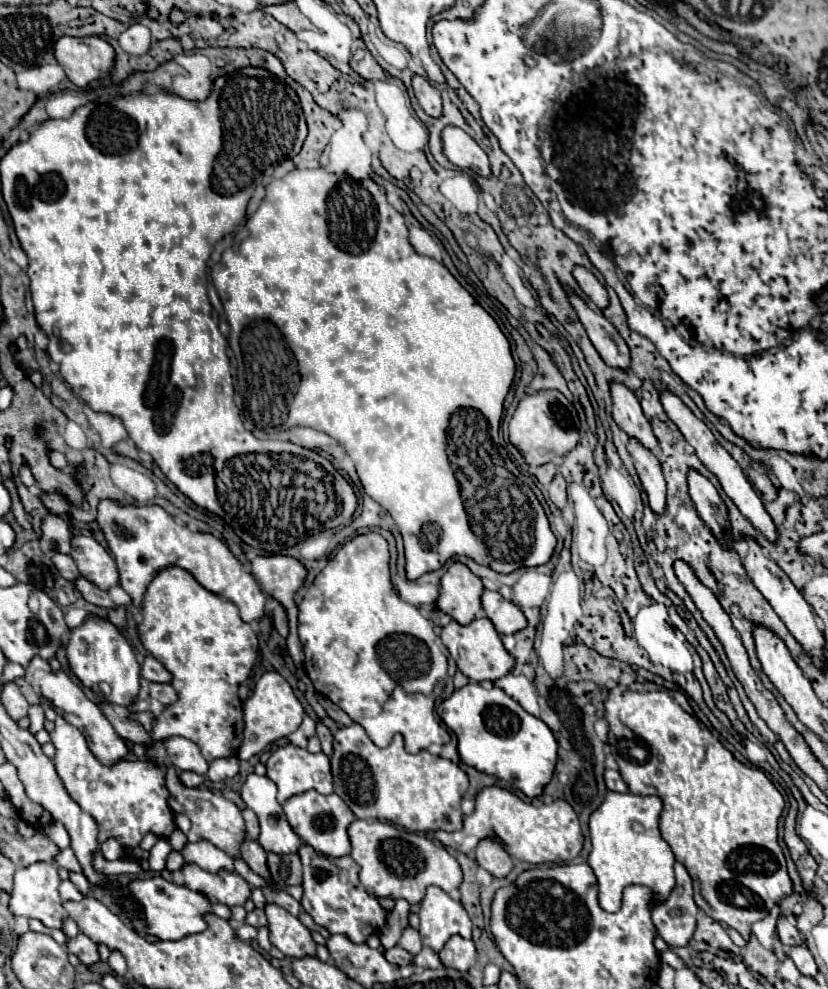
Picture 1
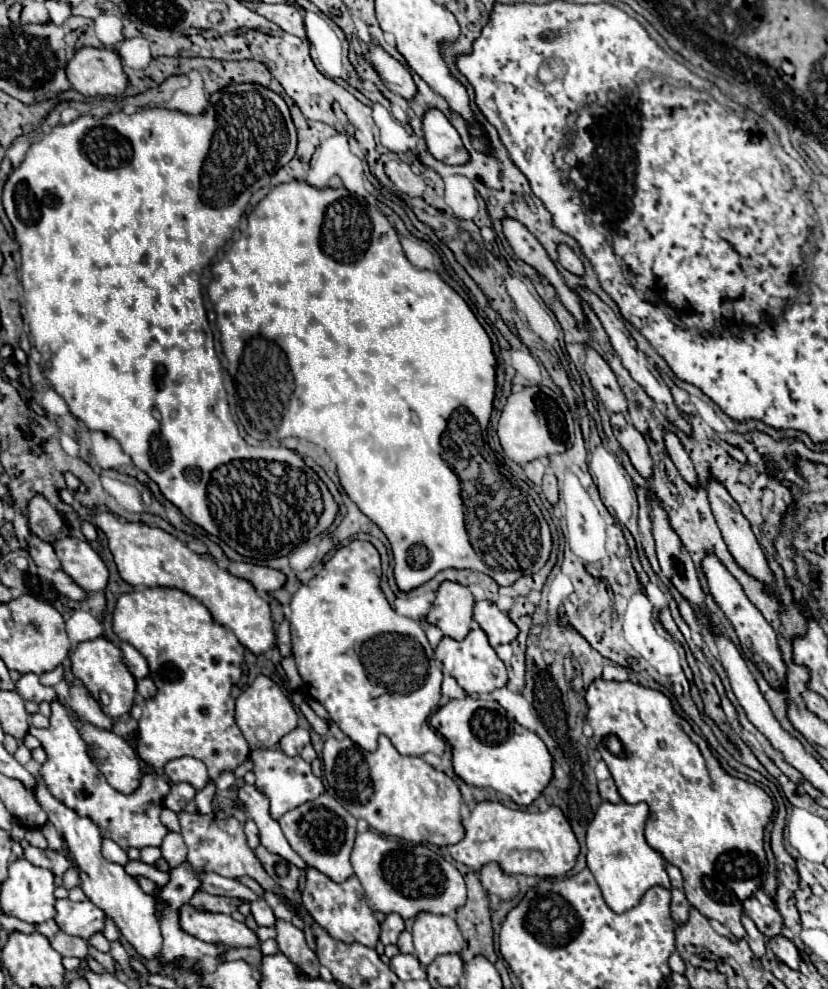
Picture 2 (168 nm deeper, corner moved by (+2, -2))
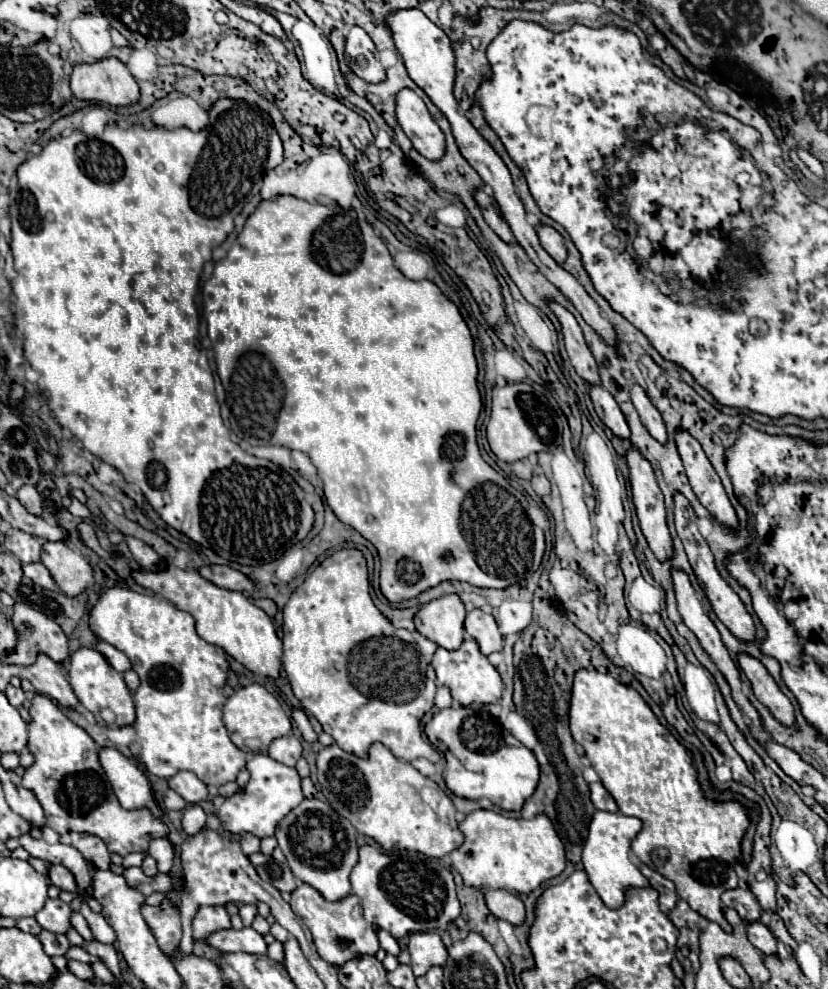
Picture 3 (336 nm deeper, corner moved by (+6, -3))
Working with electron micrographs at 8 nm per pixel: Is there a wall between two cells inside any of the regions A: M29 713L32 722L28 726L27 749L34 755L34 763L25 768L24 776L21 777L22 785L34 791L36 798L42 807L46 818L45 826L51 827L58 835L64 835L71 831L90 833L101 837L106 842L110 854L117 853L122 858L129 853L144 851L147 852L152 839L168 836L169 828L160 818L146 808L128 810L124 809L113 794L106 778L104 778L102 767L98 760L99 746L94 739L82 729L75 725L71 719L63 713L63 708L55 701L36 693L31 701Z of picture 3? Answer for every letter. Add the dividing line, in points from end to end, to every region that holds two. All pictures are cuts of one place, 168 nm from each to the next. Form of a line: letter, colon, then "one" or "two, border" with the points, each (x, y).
A: one

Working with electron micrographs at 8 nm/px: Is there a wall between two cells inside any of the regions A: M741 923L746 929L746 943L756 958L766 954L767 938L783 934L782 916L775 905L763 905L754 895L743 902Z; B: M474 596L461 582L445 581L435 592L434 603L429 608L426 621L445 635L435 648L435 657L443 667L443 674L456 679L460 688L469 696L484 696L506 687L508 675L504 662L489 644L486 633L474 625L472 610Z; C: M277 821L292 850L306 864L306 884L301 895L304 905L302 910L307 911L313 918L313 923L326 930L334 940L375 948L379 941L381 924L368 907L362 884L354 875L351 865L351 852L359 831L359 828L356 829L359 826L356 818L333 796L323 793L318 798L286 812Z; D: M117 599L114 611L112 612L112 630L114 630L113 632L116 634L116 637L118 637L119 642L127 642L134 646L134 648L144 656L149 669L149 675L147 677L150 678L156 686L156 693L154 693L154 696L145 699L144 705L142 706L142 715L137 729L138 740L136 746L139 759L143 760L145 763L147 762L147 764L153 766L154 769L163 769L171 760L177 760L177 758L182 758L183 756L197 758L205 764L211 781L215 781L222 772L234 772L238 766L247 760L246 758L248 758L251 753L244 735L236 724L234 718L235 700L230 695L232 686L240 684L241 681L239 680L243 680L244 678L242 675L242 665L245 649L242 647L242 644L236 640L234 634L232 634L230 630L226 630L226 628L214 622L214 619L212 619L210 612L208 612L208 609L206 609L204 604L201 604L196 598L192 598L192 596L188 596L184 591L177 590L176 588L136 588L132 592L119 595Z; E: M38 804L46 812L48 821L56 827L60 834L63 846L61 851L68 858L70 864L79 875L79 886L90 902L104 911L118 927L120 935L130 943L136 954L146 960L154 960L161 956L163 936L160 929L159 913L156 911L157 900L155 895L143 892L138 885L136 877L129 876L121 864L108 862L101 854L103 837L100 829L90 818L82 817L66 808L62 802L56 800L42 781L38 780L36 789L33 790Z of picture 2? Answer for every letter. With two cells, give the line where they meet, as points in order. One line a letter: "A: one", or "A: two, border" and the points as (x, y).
A: two, border (743, 915), (745, 914), (767, 937)
B: two, border (474, 625), (461, 639), (454, 639), (448, 635), (445, 636)
C: two, border (306, 867), (314, 867), (336, 882), (343, 881), (353, 875)
D: one
E: one

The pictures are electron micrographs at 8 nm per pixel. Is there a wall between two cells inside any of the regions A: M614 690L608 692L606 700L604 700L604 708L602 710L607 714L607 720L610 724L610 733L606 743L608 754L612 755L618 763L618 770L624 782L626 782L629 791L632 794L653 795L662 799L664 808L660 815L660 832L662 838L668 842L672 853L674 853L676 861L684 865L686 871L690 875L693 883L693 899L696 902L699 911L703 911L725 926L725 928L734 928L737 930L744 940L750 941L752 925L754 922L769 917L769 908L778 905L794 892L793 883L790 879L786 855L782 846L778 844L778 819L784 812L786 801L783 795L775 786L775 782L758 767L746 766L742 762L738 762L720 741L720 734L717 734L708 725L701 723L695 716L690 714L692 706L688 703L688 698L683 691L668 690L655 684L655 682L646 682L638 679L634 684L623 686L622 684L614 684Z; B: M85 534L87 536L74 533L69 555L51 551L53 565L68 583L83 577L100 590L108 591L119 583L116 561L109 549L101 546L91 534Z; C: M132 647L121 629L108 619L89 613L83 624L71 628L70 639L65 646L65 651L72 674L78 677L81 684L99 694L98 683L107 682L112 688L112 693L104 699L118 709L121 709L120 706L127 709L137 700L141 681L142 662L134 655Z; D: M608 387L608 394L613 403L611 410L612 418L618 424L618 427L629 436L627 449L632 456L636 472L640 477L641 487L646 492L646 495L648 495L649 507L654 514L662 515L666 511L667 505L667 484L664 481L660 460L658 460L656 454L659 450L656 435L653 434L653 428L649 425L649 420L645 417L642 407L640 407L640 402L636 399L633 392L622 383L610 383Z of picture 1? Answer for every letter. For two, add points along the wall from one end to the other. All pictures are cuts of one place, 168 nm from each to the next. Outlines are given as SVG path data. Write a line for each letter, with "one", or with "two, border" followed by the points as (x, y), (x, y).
A: one
B: two, border (68, 555), (76, 564), (76, 568), (82, 576)
C: one
D: two, border (629, 438), (637, 439), (645, 447), (655, 452)

